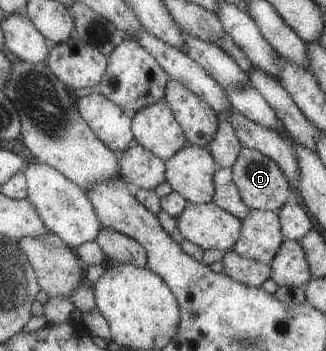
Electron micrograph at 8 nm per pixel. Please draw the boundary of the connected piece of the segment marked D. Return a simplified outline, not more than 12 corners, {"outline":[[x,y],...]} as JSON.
{"outline":[[244,145],[232,168],[250,209],[278,212],[293,189],[274,159]]}

